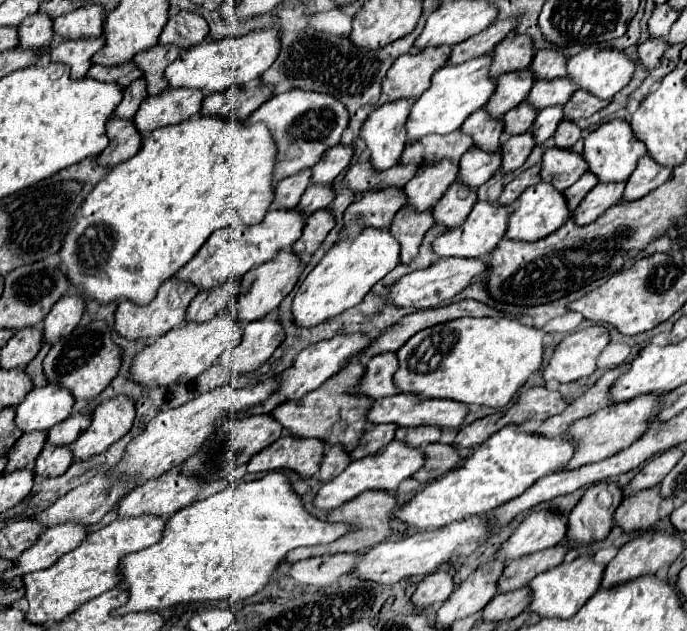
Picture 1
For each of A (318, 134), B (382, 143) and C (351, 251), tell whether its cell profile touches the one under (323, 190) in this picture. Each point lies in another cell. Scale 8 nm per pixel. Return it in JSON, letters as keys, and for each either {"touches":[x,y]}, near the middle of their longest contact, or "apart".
{"A":"apart","B":"apart","C":"apart"}

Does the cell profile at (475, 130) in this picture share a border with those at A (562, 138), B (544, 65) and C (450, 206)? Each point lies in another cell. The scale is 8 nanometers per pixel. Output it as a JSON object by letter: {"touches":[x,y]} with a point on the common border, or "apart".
{"A":"apart","B":"apart","C":"apart"}

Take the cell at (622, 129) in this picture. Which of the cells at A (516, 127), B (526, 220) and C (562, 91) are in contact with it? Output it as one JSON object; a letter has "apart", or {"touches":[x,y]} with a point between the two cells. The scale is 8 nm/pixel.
{"A":"apart","B":"apart","C":"apart"}

